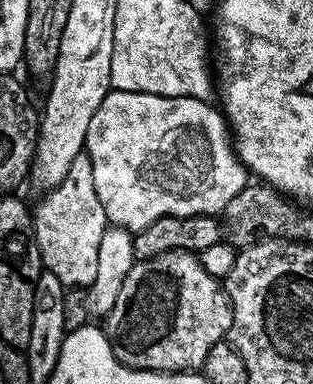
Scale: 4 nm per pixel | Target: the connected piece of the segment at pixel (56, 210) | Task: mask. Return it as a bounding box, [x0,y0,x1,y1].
[32,154,108,290]

